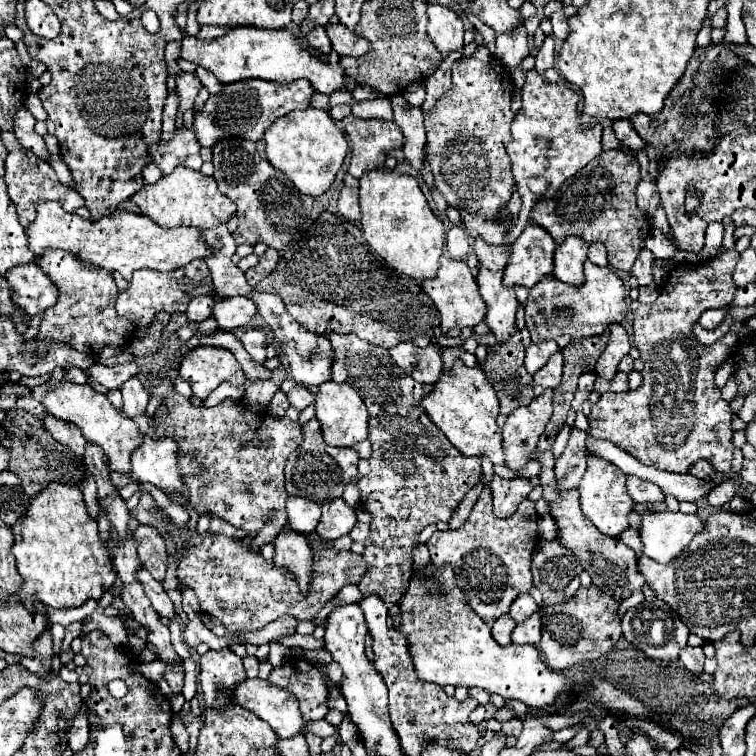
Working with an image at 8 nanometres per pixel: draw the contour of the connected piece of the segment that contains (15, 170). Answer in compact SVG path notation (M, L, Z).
M3 133L3 143L7 147L7 157L5 157L5 183L7 183L7 193L13 201L13 205L17 207L17 215L23 227L27 227L31 223L31 207L35 201L59 201L63 205L65 211L73 213L77 207L83 207L85 201L83 197L73 189L73 187L65 187L57 181L57 175L53 171L53 167L47 161L37 159L29 149L21 147L15 139L15 135Z

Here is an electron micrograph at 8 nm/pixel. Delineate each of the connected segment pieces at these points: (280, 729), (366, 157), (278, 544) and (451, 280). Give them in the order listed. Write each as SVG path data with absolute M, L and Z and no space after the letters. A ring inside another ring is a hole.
M245 679L241 683L237 683L231 693L225 693L227 689L219 685L219 691L217 691L217 697L211 705L211 709L215 711L223 711L225 707L229 705L239 705L239 707L245 707L249 711L253 711L259 719L263 719L265 723L269 723L269 727L281 737L281 739L287 739L287 737L293 737L293 735L301 735L303 733L303 717L301 717L301 711L299 711L299 703L297 703L297 697L293 697L289 691L285 689L279 689L263 679Z
M349 115L343 119L345 135L351 143L349 173L361 177L365 171L381 169L385 155L391 149L401 149L405 137L393 121L383 119L359 119Z
M283 527L275 539L275 557L277 567L285 567L295 573L301 591L305 593L311 583L311 565L313 565L313 551L305 539L305 535L297 533L291 527Z
M441 257L441 269L439 269L437 277L427 279L423 283L423 289L433 299L435 307L437 307L437 311L441 315L443 333L447 333L453 327L473 329L483 321L483 317L487 313L485 301L481 299L479 289L477 289L477 281L475 281L475 277L473 277L473 273L471 273L471 269L467 267L465 261L455 261L455 259L449 259L449 257Z

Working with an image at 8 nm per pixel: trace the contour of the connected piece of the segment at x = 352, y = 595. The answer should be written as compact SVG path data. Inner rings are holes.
M345 585L345 587L335 595L335 599L331 599L331 601L319 611L317 617L315 617L312 622L316 626L319 625L321 621L327 619L337 607L349 605L349 603L359 603L361 597L363 597L363 595L361 595L361 591L357 589L357 585Z

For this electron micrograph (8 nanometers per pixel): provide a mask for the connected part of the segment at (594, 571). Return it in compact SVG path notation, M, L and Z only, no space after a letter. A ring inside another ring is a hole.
M533 451L531 459L541 463L539 481L541 481L541 487L543 487L543 499L549 503L549 513L557 521L557 541L561 541L561 545L565 545L567 549L573 549L573 553L579 557L583 569L591 575L593 583L601 591L611 593L613 597L627 597L629 593L641 589L645 585L645 579L637 569L637 555L633 553L633 549L629 549L621 541L615 541L615 539L599 533L599 529L581 513L577 489L571 489L569 493L557 491L555 473L553 473L553 463L555 463L553 453Z

